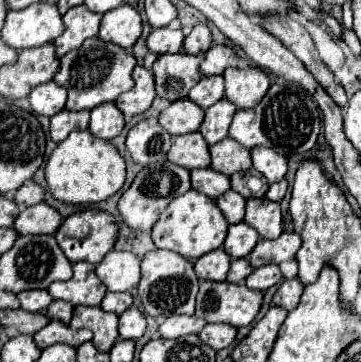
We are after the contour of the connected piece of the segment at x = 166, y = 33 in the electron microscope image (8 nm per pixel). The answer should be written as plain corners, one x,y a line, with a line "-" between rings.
158,28
152,30
150,36
146,38
146,46
154,54
166,54
166,52
180,52
182,48
184,34
182,30
172,30
172,28

